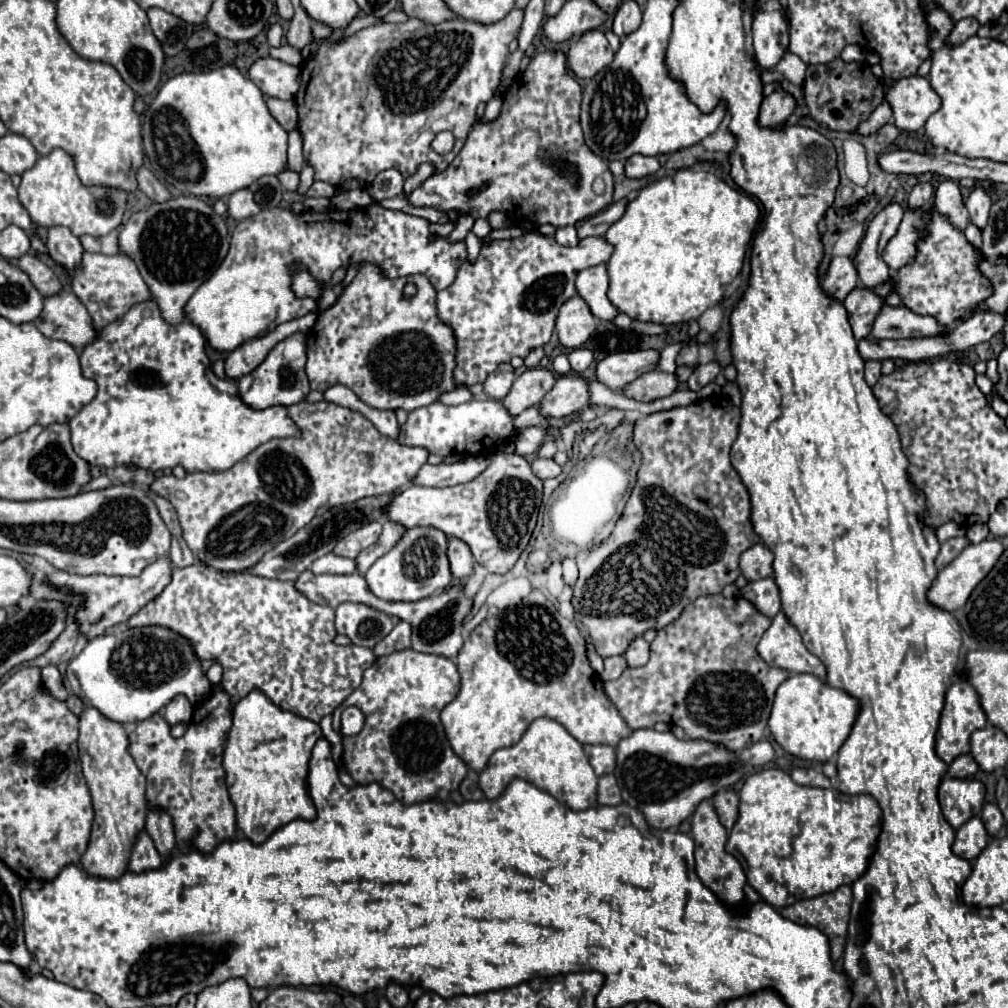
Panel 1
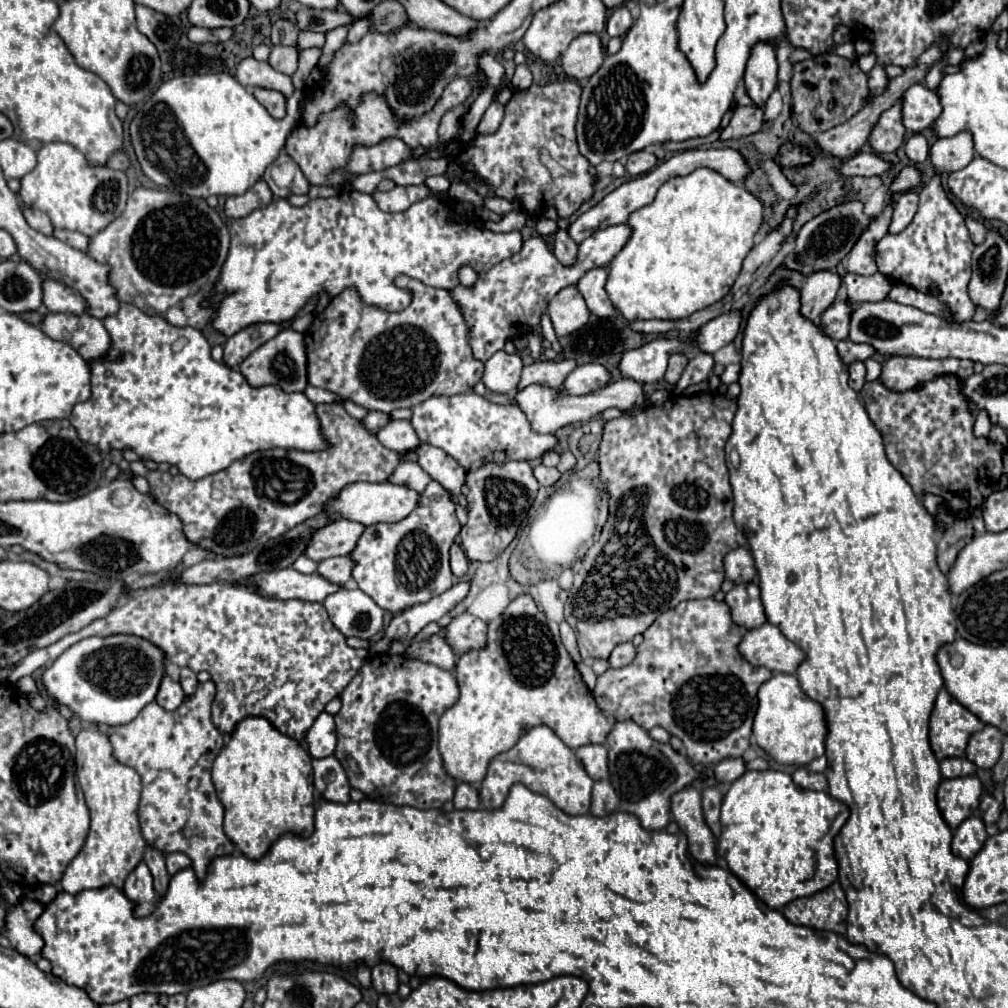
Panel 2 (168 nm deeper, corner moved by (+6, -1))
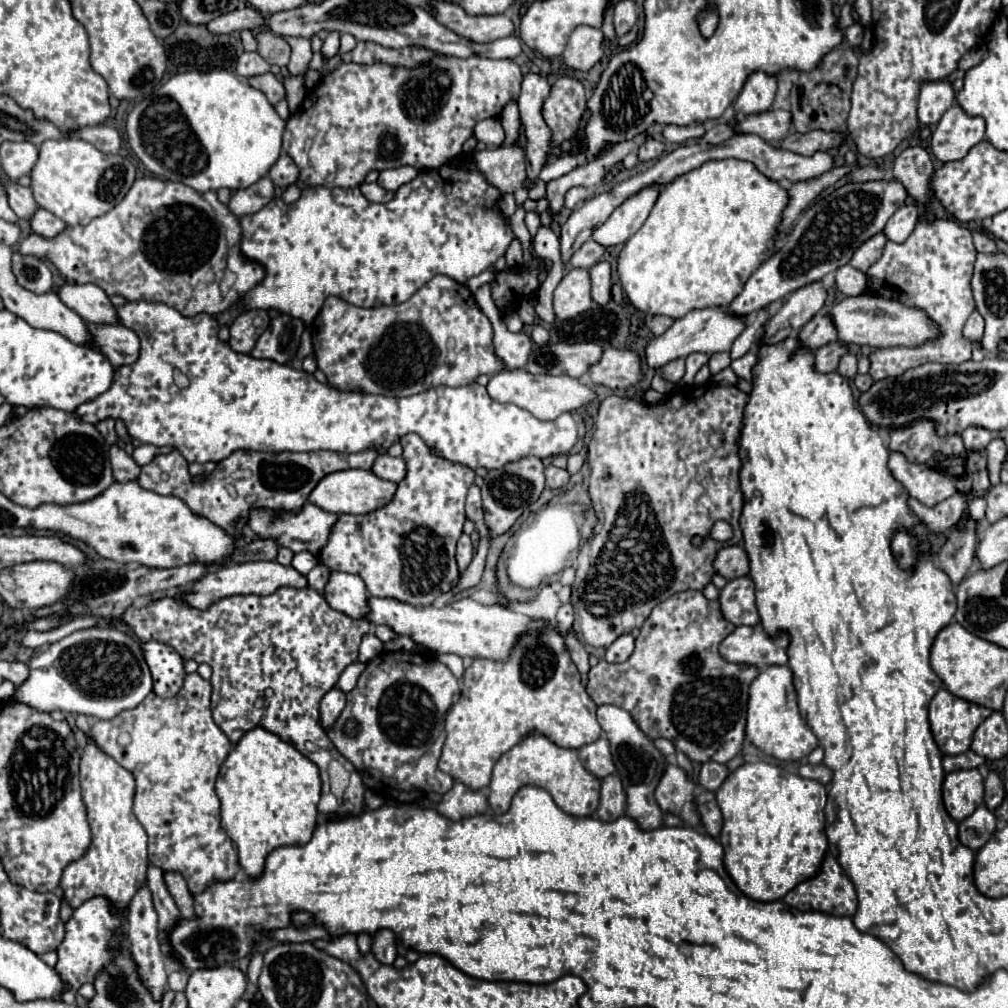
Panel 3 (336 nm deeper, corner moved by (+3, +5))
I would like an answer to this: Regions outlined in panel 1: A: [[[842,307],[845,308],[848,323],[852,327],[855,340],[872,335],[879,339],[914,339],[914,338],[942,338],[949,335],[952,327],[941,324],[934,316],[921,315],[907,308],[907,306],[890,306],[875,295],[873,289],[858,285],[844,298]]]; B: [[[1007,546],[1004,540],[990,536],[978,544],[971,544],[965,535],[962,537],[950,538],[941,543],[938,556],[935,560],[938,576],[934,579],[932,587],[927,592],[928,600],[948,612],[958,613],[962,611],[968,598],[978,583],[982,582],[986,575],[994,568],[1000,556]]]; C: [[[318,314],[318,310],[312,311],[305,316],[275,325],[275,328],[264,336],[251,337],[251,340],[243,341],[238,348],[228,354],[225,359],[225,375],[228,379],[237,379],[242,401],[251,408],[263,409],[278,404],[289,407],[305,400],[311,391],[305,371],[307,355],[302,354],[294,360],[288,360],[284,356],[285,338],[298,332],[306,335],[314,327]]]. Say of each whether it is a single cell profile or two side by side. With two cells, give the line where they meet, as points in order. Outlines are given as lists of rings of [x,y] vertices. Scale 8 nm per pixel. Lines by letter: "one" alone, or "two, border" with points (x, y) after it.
A: two, border (883, 302), (870, 325), (870, 334)
B: two, border (970, 543), (955, 557), (939, 571)
C: two, border (284, 340), (279, 341), (259, 364), (237, 379)

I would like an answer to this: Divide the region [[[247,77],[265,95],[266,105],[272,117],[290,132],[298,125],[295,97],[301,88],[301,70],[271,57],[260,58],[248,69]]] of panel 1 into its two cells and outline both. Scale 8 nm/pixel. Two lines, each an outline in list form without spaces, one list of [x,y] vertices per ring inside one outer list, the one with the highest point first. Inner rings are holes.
[[[271,57],[260,58],[248,69],[247,77],[260,88],[265,97],[295,101],[301,88],[301,70]]]
[[[273,96],[265,97],[265,101],[268,111],[282,125],[284,130],[290,132],[290,130],[297,128],[298,111],[295,107],[295,101],[280,100],[279,98],[273,98]]]

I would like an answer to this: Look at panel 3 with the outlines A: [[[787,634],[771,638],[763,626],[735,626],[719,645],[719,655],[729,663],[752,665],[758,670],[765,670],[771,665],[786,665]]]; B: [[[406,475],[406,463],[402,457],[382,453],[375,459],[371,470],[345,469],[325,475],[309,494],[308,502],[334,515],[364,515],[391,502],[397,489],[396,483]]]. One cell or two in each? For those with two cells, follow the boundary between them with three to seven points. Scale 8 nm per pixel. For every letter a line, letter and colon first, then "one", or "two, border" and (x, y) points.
A: one
B: two, border (370, 471), (381, 478), (395, 483)

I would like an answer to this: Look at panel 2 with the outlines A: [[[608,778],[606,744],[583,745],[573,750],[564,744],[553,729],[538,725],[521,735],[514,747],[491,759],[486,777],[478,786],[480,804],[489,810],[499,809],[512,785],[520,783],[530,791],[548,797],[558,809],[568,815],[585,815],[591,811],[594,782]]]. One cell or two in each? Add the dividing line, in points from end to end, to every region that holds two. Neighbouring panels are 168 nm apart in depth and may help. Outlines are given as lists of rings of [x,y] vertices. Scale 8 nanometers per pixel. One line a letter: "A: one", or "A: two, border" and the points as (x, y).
A: two, border (575, 750), (575, 757), (583, 766), (585, 772), (595, 781)

